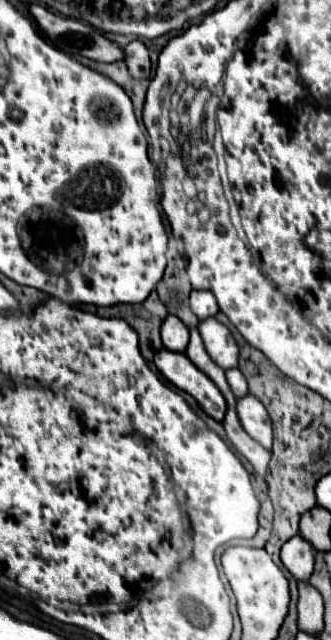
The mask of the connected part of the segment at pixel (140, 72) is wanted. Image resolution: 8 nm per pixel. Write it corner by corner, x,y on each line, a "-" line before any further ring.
131,41
127,47
127,67
129,67
129,73
135,77
135,79
149,79
151,75
151,59
149,59
149,51
147,47
141,43
141,41

